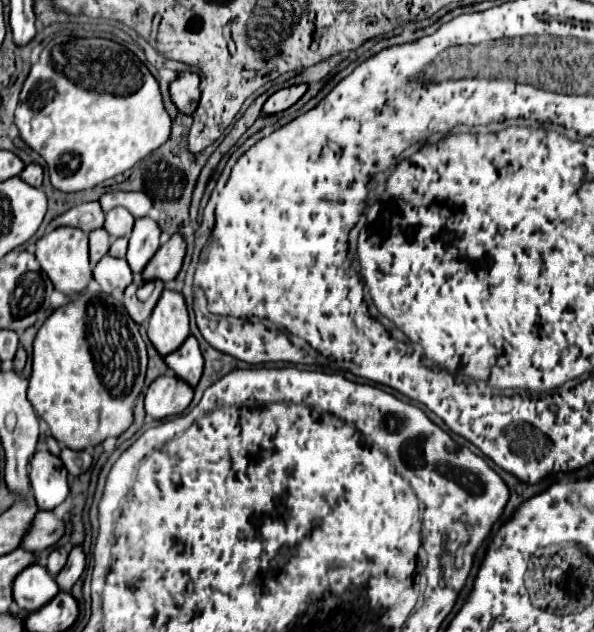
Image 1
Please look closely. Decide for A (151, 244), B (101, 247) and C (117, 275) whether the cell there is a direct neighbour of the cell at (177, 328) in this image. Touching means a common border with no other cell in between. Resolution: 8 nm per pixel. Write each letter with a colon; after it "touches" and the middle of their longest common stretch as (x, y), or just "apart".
A: apart
B: apart
C: apart

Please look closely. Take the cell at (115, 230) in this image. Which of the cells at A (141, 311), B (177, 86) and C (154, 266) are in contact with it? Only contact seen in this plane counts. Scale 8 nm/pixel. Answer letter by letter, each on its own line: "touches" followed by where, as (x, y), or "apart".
A: apart
B: apart
C: apart

